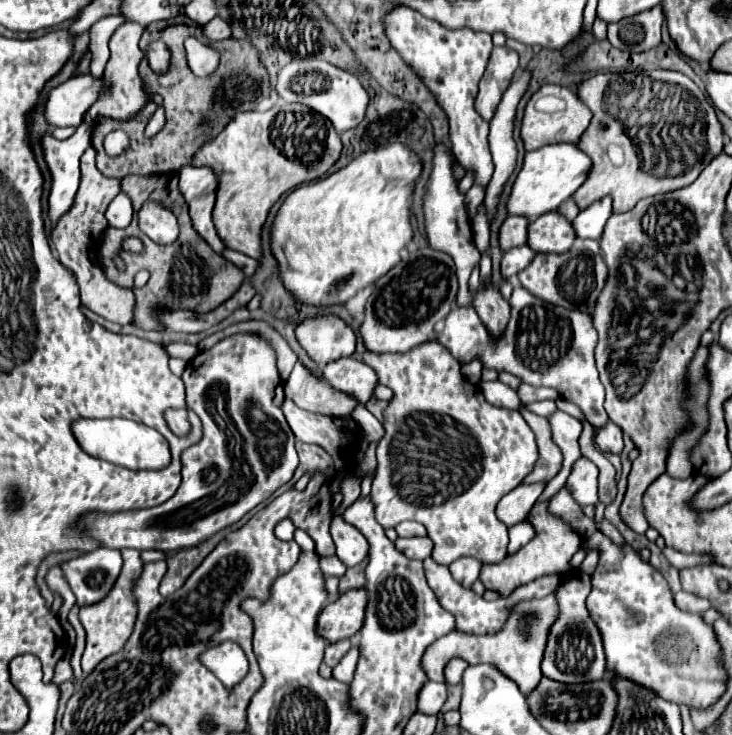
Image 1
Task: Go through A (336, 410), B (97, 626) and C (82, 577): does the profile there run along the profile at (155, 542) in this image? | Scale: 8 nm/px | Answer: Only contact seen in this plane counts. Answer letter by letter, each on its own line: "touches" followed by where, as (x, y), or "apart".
A: touches (283, 390)
B: touches (131, 548)
C: touches (111, 548)

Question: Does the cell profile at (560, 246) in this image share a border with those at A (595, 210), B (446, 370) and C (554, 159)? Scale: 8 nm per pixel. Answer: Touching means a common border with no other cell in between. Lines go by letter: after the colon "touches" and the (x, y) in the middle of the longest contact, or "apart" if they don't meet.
A: touches (574, 229)
B: apart
C: touches (544, 213)

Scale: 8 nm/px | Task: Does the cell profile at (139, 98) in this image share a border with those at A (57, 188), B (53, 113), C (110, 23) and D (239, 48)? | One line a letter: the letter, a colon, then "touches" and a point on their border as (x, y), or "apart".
A: touches (88, 126)
B: touches (100, 97)
C: touches (109, 48)
D: touches (120, 119)

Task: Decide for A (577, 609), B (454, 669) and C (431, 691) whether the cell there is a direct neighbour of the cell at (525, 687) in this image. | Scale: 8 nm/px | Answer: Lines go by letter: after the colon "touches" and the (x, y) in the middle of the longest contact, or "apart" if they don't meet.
A: touches (549, 632)
B: touches (448, 663)
C: touches (436, 681)

